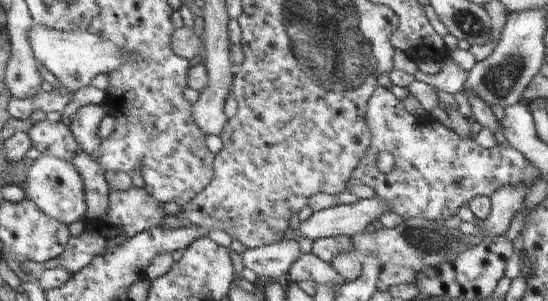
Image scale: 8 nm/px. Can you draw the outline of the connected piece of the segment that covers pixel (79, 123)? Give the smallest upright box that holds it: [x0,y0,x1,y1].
[69,105,114,155]

